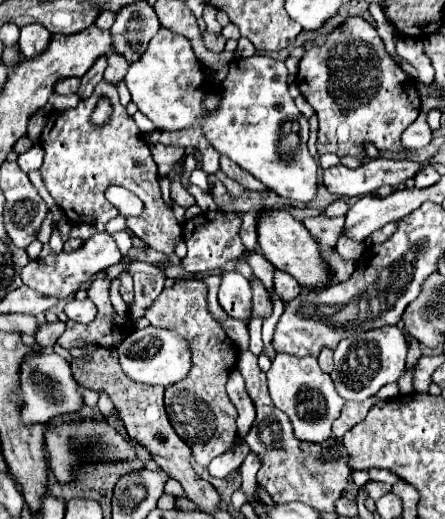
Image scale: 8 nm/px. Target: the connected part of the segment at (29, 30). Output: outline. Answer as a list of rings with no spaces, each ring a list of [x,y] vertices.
[[[26,24],[20,28],[20,48],[24,58],[34,58],[46,50],[50,42],[50,32],[42,24]]]

